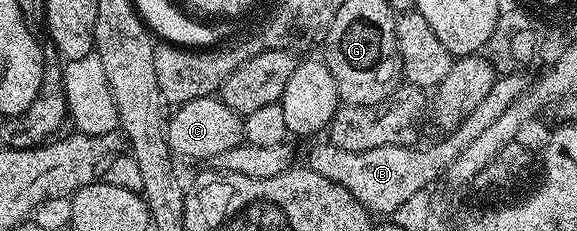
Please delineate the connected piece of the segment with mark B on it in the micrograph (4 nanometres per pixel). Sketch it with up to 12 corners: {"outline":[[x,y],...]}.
{"outline":[[497,75],[483,103],[426,149],[309,149],[308,168],[392,215],[428,190],[527,88]]}

